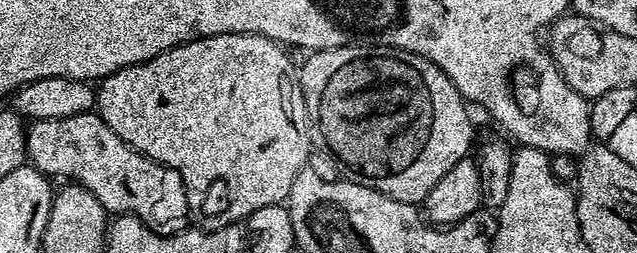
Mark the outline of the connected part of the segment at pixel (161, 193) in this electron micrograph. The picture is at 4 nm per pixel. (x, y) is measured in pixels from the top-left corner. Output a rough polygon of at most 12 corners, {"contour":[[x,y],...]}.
{"contour":[[98,113],[27,126],[27,162],[77,180],[112,215],[174,234],[189,215],[173,168]]}

